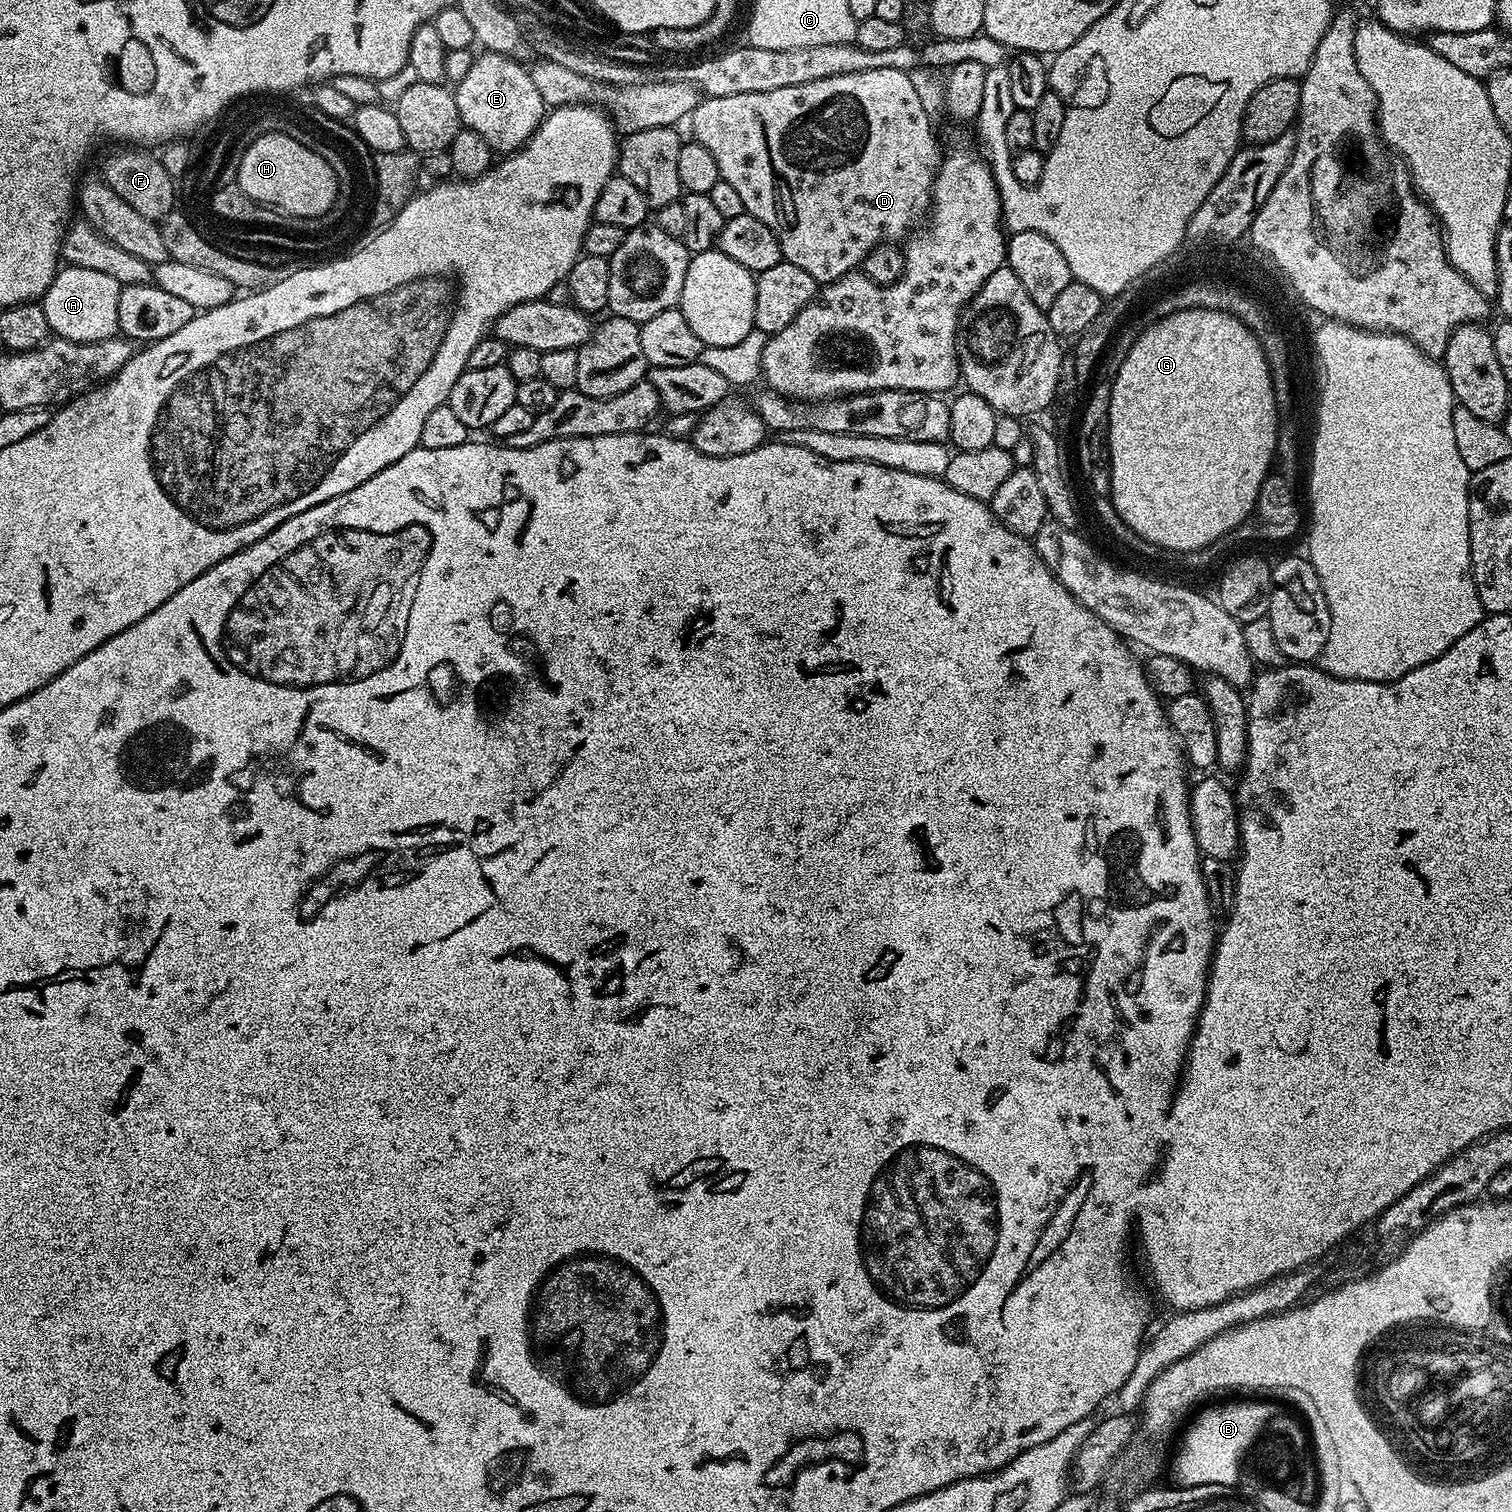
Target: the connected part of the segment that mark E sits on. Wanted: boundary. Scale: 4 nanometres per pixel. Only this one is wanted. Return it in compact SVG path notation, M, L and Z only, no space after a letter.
M481 51L466 78L454 88L461 125L482 134L496 154L515 152L536 133L546 115L542 94L534 86L531 71L520 62L497 52Z

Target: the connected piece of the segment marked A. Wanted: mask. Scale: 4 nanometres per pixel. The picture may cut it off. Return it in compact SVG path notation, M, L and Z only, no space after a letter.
M64 266L56 273L42 297L49 333L70 342L102 342L119 333L118 294L121 285L99 270Z

